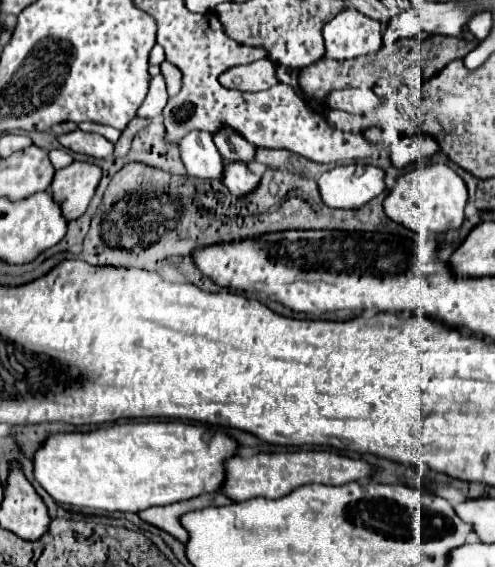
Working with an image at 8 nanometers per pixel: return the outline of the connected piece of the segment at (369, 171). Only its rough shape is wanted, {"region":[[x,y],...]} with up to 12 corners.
{"region":[[371,164],[335,166],[319,178],[331,208],[361,208],[385,190]]}

